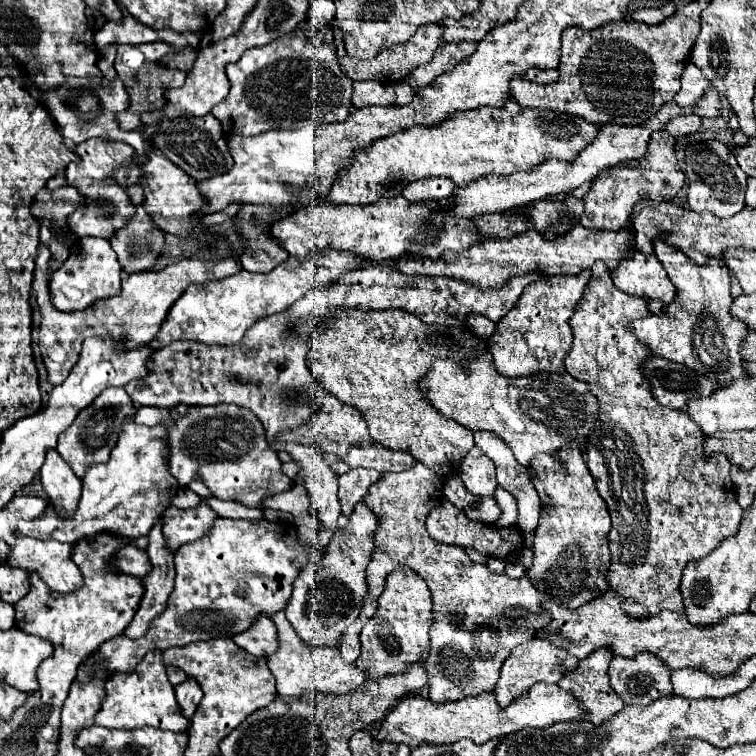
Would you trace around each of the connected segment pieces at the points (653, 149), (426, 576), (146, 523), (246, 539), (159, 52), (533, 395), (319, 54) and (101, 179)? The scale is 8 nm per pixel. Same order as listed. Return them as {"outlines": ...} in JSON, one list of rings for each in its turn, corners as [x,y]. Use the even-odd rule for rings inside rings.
{"outlines":[[[[665,131],[653,135],[645,157],[631,161],[629,165],[631,167],[611,167],[593,179],[593,187],[583,199],[585,211],[579,217],[579,223],[583,227],[593,231],[615,231],[615,229],[629,227],[629,217],[637,201],[641,199],[671,201],[677,197],[677,193],[685,183],[685,175],[679,169],[675,157],[675,139]]],[[[419,461],[409,471],[385,473],[383,479],[369,489],[363,501],[379,517],[375,553],[367,567],[369,593],[355,625],[347,629],[347,635],[343,631],[339,651],[347,663],[353,663],[359,657],[359,631],[363,621],[375,615],[377,599],[383,593],[387,575],[397,567],[409,567],[427,583],[433,595],[431,651],[425,661],[425,671],[429,675],[429,699],[433,703],[451,703],[495,689],[499,669],[511,649],[533,639],[537,629],[543,629],[543,625],[549,623],[549,617],[543,615],[541,609],[541,603],[549,597],[537,591],[527,575],[511,579],[505,573],[491,573],[487,565],[471,561],[463,547],[433,541],[425,529],[425,519],[431,509],[443,501],[441,489],[443,479]],[[509,607],[521,607],[525,619],[507,619],[503,613]]],[[[133,419],[125,423],[119,443],[111,451],[107,463],[91,465],[83,477],[83,493],[73,517],[61,519],[51,501],[47,511],[33,521],[19,521],[15,535],[27,535],[35,539],[55,539],[61,543],[75,543],[79,539],[93,537],[109,531],[121,537],[141,537],[161,521],[163,511],[171,505],[175,491],[179,491],[177,479],[167,471],[167,429],[165,425],[137,425]]],[[[215,519],[207,537],[183,545],[175,553],[175,589],[169,597],[167,611],[155,617],[151,629],[141,639],[129,639],[119,635],[109,639],[91,655],[87,667],[107,667],[107,673],[131,673],[147,651],[185,647],[195,641],[211,641],[219,637],[233,637],[247,631],[259,615],[273,617],[275,611],[285,611],[293,591],[293,581],[299,573],[323,559],[323,549],[317,545],[305,545],[295,525],[271,523],[267,519],[259,523]]],[[[155,41],[155,43],[139,45],[139,51],[141,51],[143,57],[145,57],[139,69],[131,69],[131,67],[127,67],[127,65],[123,63],[123,59],[121,59],[123,45],[119,47],[117,59],[115,59],[117,75],[119,75],[119,79],[123,81],[123,85],[125,85],[125,89],[127,89],[127,95],[129,95],[129,99],[131,99],[131,103],[129,103],[131,107],[127,107],[125,111],[121,111],[121,113],[117,115],[119,127],[121,127],[123,131],[143,129],[141,115],[147,111],[147,107],[143,107],[143,105],[165,105],[165,97],[163,97],[165,89],[169,89],[171,85],[183,85],[183,81],[185,81],[185,73],[183,73],[183,71],[179,71],[179,69],[167,69],[167,67],[161,65],[161,59],[173,51],[171,45],[167,45],[167,43],[163,43],[163,41]],[[179,79],[181,79],[181,81],[179,81]]],[[[489,349],[483,351],[483,355],[477,355],[475,359],[463,363],[435,359],[427,375],[419,381],[419,389],[423,393],[423,399],[427,399],[443,417],[453,419],[455,423],[471,431],[491,431],[499,435],[511,447],[517,463],[523,467],[529,467],[531,457],[537,453],[557,455],[559,449],[567,443],[577,441],[581,445],[589,435],[599,413],[599,403],[595,395],[591,395],[587,383],[573,379],[569,373],[539,373],[529,377],[507,379],[495,371]]],[[[305,19],[297,29],[281,35],[265,47],[253,47],[245,51],[237,63],[225,67],[225,73],[231,83],[231,91],[221,101],[221,105],[215,105],[211,111],[221,121],[225,133],[259,135],[271,129],[299,129],[319,123],[337,123],[347,119],[347,115],[351,113],[353,81],[343,73],[337,63],[331,27],[315,19]]],[[[87,139],[75,147],[75,153],[79,159],[67,167],[67,185],[75,187],[85,197],[85,203],[69,217],[69,227],[77,237],[93,235],[109,239],[115,229],[123,227],[135,213],[135,207],[129,203],[125,189],[119,187],[111,177],[117,167],[125,165],[133,157],[135,149],[121,141]]]]}

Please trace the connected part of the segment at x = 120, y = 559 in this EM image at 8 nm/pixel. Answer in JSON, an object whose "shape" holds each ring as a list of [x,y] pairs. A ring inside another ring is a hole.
{"shape":[[[123,545],[121,551],[117,551],[115,559],[111,561],[111,567],[121,571],[121,573],[127,573],[127,575],[133,575],[133,577],[147,577],[147,573],[151,571],[151,563],[149,563],[149,557],[145,551],[137,549],[135,545]]]}

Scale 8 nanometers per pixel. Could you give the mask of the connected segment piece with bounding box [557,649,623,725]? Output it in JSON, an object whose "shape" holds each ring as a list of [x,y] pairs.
{"shape":[[[599,649],[595,651],[591,657],[579,661],[579,667],[577,671],[573,673],[567,673],[557,685],[563,687],[565,691],[569,691],[575,699],[579,699],[579,703],[583,705],[583,709],[587,711],[587,721],[593,723],[593,725],[601,725],[605,723],[609,717],[613,717],[615,713],[619,713],[623,709],[623,701],[619,699],[619,695],[611,689],[609,685],[609,673],[607,673],[607,667],[611,663],[611,651],[607,649]]]}

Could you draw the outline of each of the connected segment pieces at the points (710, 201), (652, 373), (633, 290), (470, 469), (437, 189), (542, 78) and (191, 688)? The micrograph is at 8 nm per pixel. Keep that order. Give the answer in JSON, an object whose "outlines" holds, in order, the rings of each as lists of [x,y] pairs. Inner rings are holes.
{"outlines":[[[[721,141],[689,145],[685,149],[685,175],[689,179],[689,191],[687,191],[689,209],[697,213],[709,211],[715,217],[723,219],[739,213],[745,207],[747,175],[737,165],[733,151],[725,147]]],[[[651,357],[645,363],[643,373],[651,383],[655,399],[669,409],[685,409],[691,399],[713,395],[719,387],[715,379],[707,379],[705,375],[699,375],[699,371],[691,371],[691,367],[671,363],[663,357]]],[[[637,251],[633,259],[619,263],[613,271],[613,283],[627,295],[661,299],[663,303],[675,299],[675,285],[669,281],[665,267],[655,255],[643,255]]],[[[477,445],[461,459],[461,473],[465,487],[473,495],[493,495],[495,483],[495,465]]],[[[435,177],[435,179],[419,179],[415,183],[409,183],[403,187],[401,195],[411,201],[445,201],[453,191],[453,183],[447,177]]],[[[533,67],[533,69],[527,71],[527,79],[533,81],[533,83],[555,83],[559,79],[559,71],[557,69],[547,71],[547,69]]],[[[187,679],[185,683],[175,687],[175,697],[177,697],[177,703],[179,703],[183,715],[187,719],[191,719],[199,701],[201,701],[201,697],[203,697],[203,693],[201,693],[201,687],[193,679]]]]}

